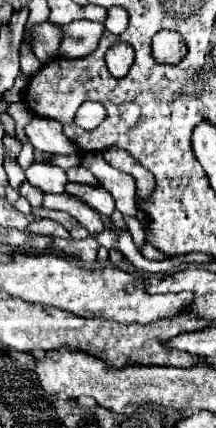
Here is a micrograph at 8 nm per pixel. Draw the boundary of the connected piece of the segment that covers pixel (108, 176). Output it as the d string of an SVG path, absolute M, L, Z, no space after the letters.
M88 152L82 158L82 166L88 168L100 180L100 184L112 194L112 198L116 200L116 210L120 210L124 216L136 216L138 214L136 200L134 200L136 182L130 174L112 168L102 158L102 152Z

